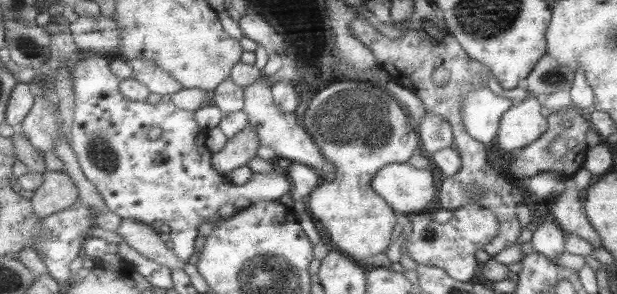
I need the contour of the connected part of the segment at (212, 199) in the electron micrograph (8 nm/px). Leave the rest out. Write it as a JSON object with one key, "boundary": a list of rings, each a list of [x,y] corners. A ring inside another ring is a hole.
{"boundary":[[[84,53],[85,58],[80,59],[77,65],[74,67],[74,92],[75,92],[75,113],[74,113],[74,122],[72,127],[72,145],[76,150],[76,153],[79,155],[80,162],[83,170],[87,172],[87,176],[89,179],[93,180],[97,186],[99,186],[99,190],[101,190],[101,194],[105,196],[105,200],[107,200],[107,204],[109,204],[109,208],[111,211],[118,213],[124,218],[131,218],[135,220],[139,220],[141,223],[153,225],[155,221],[164,221],[165,224],[168,224],[171,228],[170,239],[174,241],[175,247],[177,250],[177,255],[182,257],[185,261],[191,261],[191,257],[195,255],[195,251],[197,251],[197,243],[199,239],[199,227],[203,225],[203,223],[207,223],[209,221],[214,221],[216,219],[217,213],[219,213],[219,209],[223,207],[223,205],[227,205],[227,203],[237,203],[237,200],[248,199],[251,202],[257,202],[261,200],[279,200],[283,195],[287,195],[287,193],[293,193],[294,183],[292,178],[289,176],[287,171],[278,170],[273,173],[253,173],[253,176],[249,179],[246,184],[236,185],[232,183],[228,176],[223,175],[220,171],[217,171],[217,168],[214,166],[213,160],[215,153],[209,148],[208,140],[210,137],[210,129],[201,127],[199,120],[197,120],[197,112],[196,111],[187,111],[185,109],[181,109],[179,105],[175,102],[165,102],[160,101],[157,104],[151,104],[148,101],[137,102],[133,101],[133,99],[129,99],[123,92],[121,88],[122,78],[117,76],[112,69],[112,56],[99,54],[99,53]],[[153,125],[157,125],[163,129],[163,135],[161,139],[156,141],[151,141],[149,139],[149,129],[153,127]]]}

